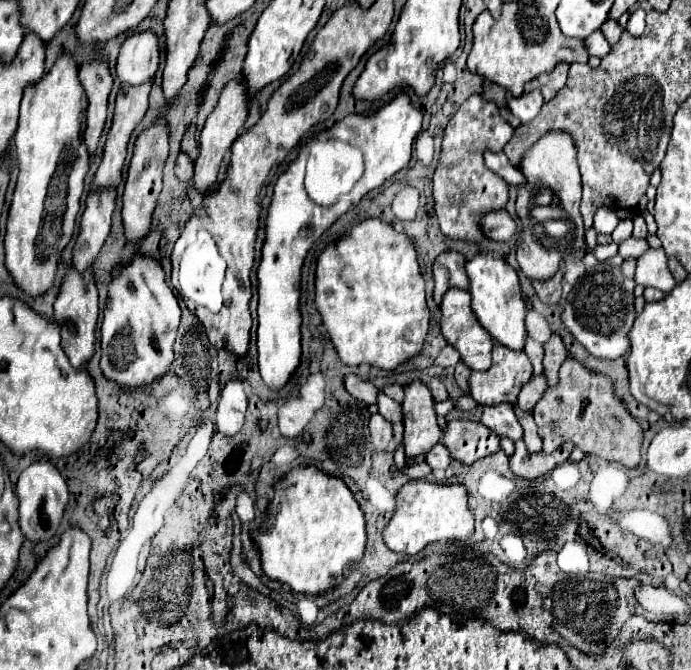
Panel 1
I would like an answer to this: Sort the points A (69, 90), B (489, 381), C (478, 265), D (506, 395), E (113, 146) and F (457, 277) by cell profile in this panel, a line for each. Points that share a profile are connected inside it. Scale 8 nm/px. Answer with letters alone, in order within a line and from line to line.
A
B D
C
E
F

